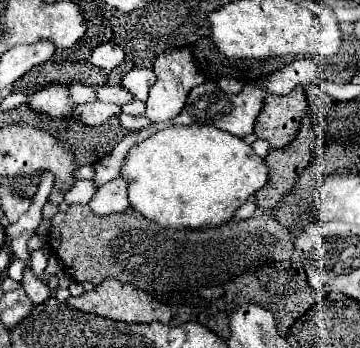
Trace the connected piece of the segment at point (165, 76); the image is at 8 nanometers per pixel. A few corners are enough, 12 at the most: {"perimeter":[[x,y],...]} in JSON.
{"perimeter":[[188,48],[154,60],[158,80],[146,102],[150,122],[180,114],[202,84]]}

